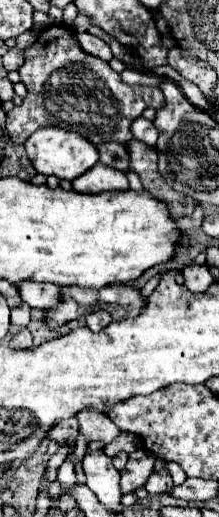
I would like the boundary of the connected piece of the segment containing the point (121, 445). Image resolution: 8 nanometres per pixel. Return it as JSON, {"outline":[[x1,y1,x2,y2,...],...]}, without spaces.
{"outline":[[121,432,117,436,117,440,113,440,111,444,107,444,104,448,105,454,110,458,113,458,119,452,131,453,137,449,138,444,135,444,139,438,135,434,127,434,127,432]]}

